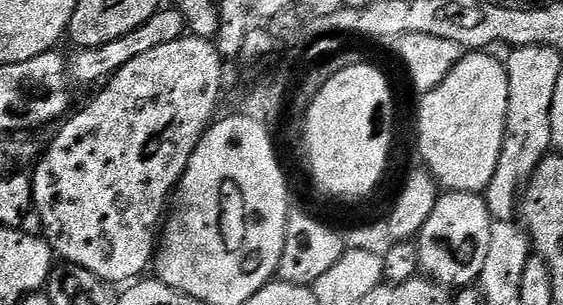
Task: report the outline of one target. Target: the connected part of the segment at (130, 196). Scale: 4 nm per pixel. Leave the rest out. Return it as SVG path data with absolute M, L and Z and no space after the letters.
M185 36L174 40L170 44L162 44L160 47L153 48L152 51L138 56L135 60L130 60L130 64L126 64L117 74L113 74L111 78L103 83L102 89L104 91L89 106L82 107L76 115L73 113L63 123L65 126L57 132L56 139L49 144L48 150L46 146L46 149L41 153L34 166L36 171L31 171L30 177L32 179L34 214L40 217L40 222L44 225L45 232L43 231L43 233L46 235L48 245L59 257L60 254L64 257L61 259L65 263L86 268L95 278L99 278L105 284L113 284L112 282L131 283L143 275L140 273L147 266L149 269L153 265L154 255L158 249L158 235L162 230L162 219L165 217L166 207L169 205L174 191L180 185L180 178L186 172L194 148L213 121L214 115L212 113L215 112L216 105L220 102L220 94L224 90L222 84L223 64L224 62L216 50L215 41Z

